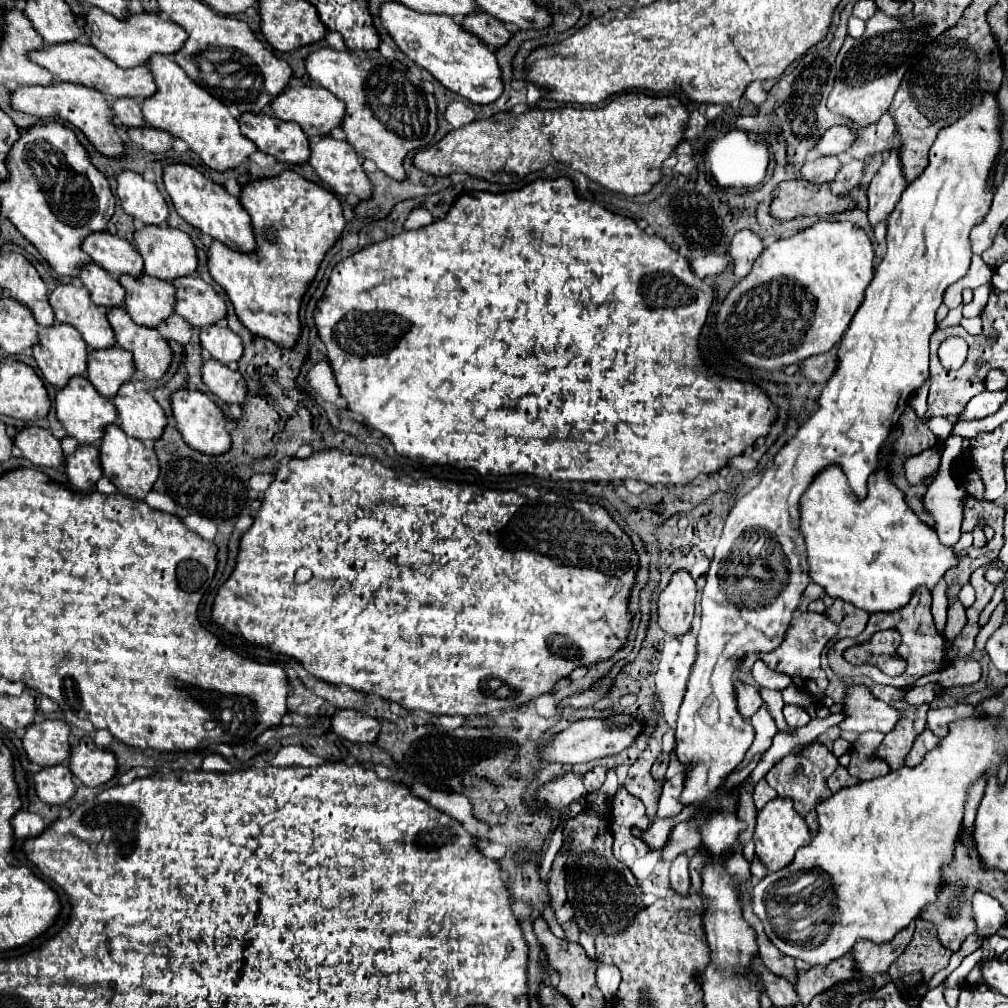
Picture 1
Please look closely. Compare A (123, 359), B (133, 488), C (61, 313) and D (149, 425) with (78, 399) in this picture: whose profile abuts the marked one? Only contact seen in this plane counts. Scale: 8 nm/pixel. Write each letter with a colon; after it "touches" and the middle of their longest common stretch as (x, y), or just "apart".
A: touches (96, 388)
B: touches (103, 429)
C: apart
D: touches (115, 409)

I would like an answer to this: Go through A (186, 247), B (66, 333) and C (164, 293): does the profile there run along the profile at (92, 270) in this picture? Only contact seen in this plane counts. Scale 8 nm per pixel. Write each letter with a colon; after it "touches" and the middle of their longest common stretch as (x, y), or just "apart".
A: apart
B: apart
C: touches (124, 290)

